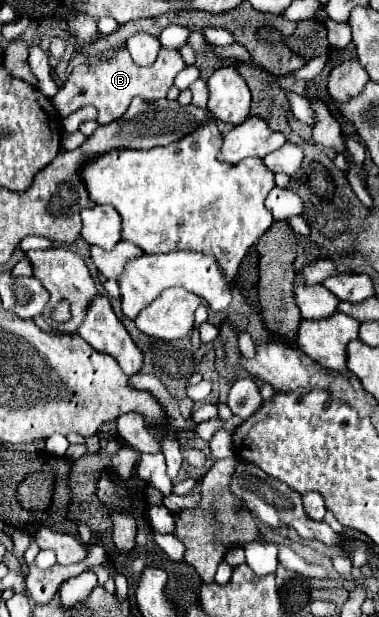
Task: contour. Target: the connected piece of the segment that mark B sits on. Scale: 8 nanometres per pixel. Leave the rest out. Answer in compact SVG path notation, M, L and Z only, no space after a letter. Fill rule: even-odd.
M119 48L119 50L115 50L113 56L101 60L93 66L85 66L85 64L77 66L69 74L67 82L59 88L59 92L55 94L55 98L51 102L53 102L53 106L55 106L55 110L59 112L61 118L67 118L71 112L83 108L83 106L95 106L97 108L97 122L109 124L109 122L121 118L127 112L127 108L129 108L129 104L135 96L139 96L143 100L165 98L167 90L173 84L173 78L185 66L187 64L185 64L185 60L179 52L171 52L171 50L163 48L153 66L141 68L131 60L131 56L125 48Z

